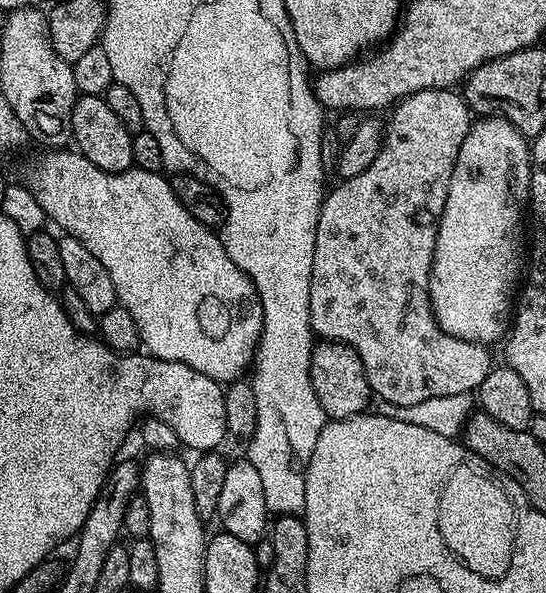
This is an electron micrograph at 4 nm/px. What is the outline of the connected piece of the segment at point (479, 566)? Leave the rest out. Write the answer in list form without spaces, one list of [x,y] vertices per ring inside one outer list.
[[[464,463],[449,475],[439,500],[439,530],[452,553],[482,577],[505,576],[515,554],[515,509],[494,476],[486,477]]]

